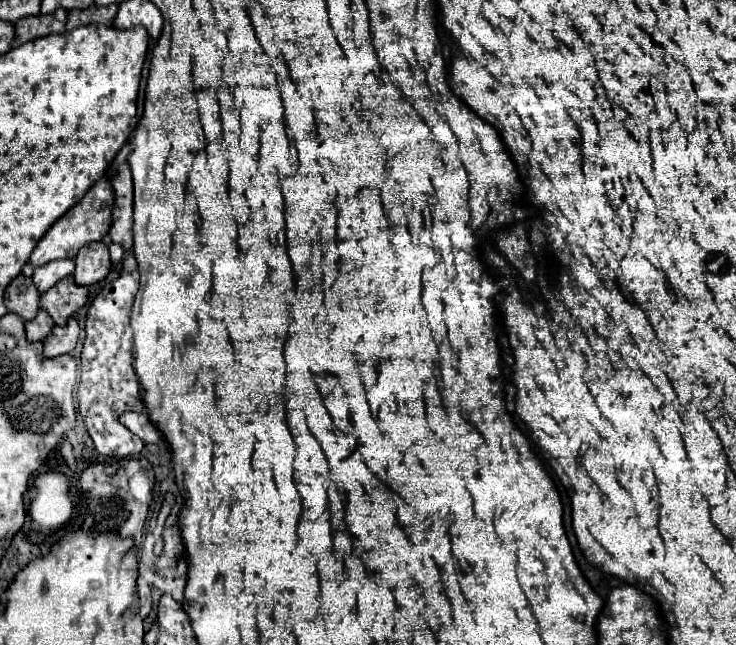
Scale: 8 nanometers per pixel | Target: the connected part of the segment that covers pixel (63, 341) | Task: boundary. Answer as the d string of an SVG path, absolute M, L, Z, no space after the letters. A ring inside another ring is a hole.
M70 317L70 321L64 327L56 325L50 331L50 335L44 339L44 355L52 359L58 355L70 353L78 343L78 335L80 335L80 329L74 317Z

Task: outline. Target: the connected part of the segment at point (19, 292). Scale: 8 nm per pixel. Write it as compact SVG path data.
M16 277L8 289L6 289L6 307L8 311L20 315L24 321L30 321L36 317L40 305L40 293L36 289L36 285L32 283L32 279L26 277Z

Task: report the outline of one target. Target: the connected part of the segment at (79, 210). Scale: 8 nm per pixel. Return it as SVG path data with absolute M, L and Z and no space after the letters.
M98 179L92 189L86 193L86 197L82 201L78 201L78 205L74 205L68 213L64 213L48 231L46 235L38 241L38 245L32 251L30 263L32 267L40 267L46 265L50 261L56 259L74 259L76 253L92 241L100 241L110 227L110 213L114 207L114 191L110 189L108 179Z

